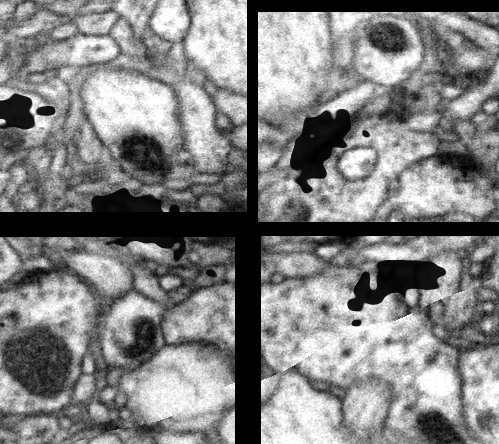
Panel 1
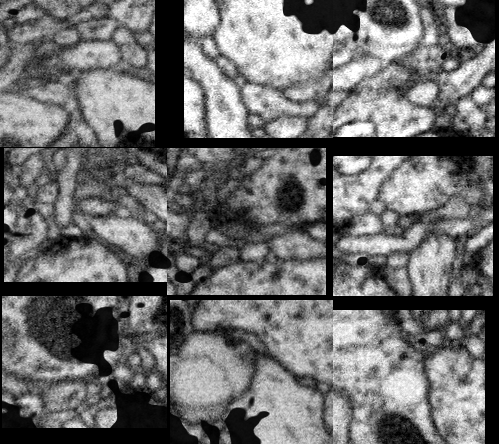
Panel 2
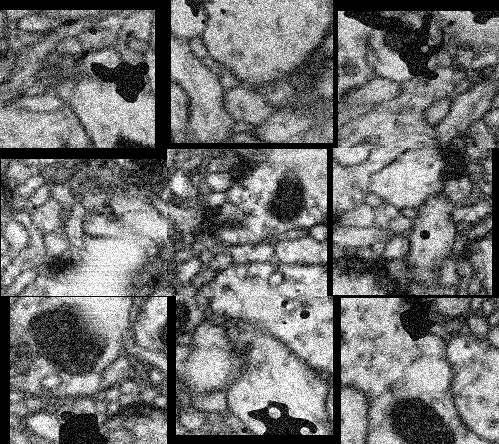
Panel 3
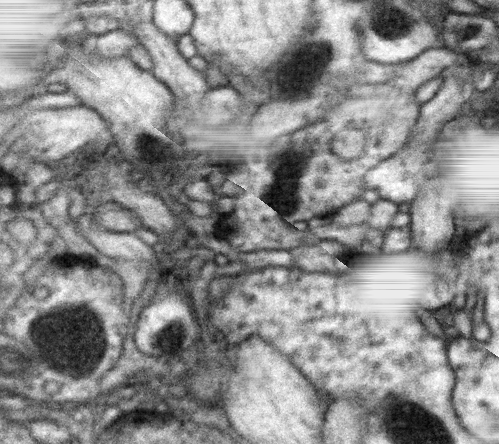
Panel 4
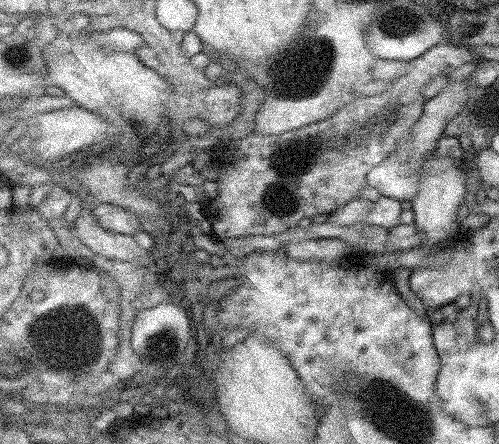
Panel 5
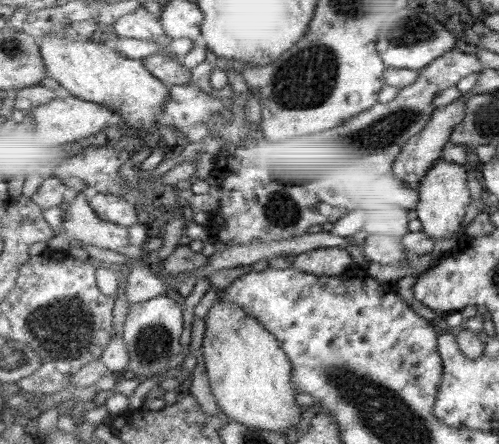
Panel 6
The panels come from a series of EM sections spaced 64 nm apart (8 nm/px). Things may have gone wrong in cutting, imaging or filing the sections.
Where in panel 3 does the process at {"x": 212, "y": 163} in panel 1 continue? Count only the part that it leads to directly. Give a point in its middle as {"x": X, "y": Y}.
{"x": 211, "y": 123}

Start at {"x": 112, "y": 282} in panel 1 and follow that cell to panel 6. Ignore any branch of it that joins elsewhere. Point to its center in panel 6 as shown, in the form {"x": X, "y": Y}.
{"x": 81, "y": 223}

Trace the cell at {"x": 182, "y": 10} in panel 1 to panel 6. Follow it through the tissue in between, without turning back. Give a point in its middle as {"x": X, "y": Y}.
{"x": 183, "y": 20}

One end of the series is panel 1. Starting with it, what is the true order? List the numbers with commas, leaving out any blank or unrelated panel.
1, 2, 3, 4, 5, 6

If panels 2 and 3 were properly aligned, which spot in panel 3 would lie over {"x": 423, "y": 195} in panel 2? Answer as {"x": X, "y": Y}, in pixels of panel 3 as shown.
{"x": 422, "y": 186}

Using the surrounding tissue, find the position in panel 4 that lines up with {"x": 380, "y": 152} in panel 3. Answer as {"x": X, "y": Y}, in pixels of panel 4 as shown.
{"x": 379, "y": 147}

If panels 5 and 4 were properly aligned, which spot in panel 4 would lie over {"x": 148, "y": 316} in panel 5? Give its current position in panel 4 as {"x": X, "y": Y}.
{"x": 152, "y": 313}

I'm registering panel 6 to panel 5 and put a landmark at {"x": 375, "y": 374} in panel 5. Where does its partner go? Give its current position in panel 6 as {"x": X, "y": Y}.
{"x": 380, "y": 383}

